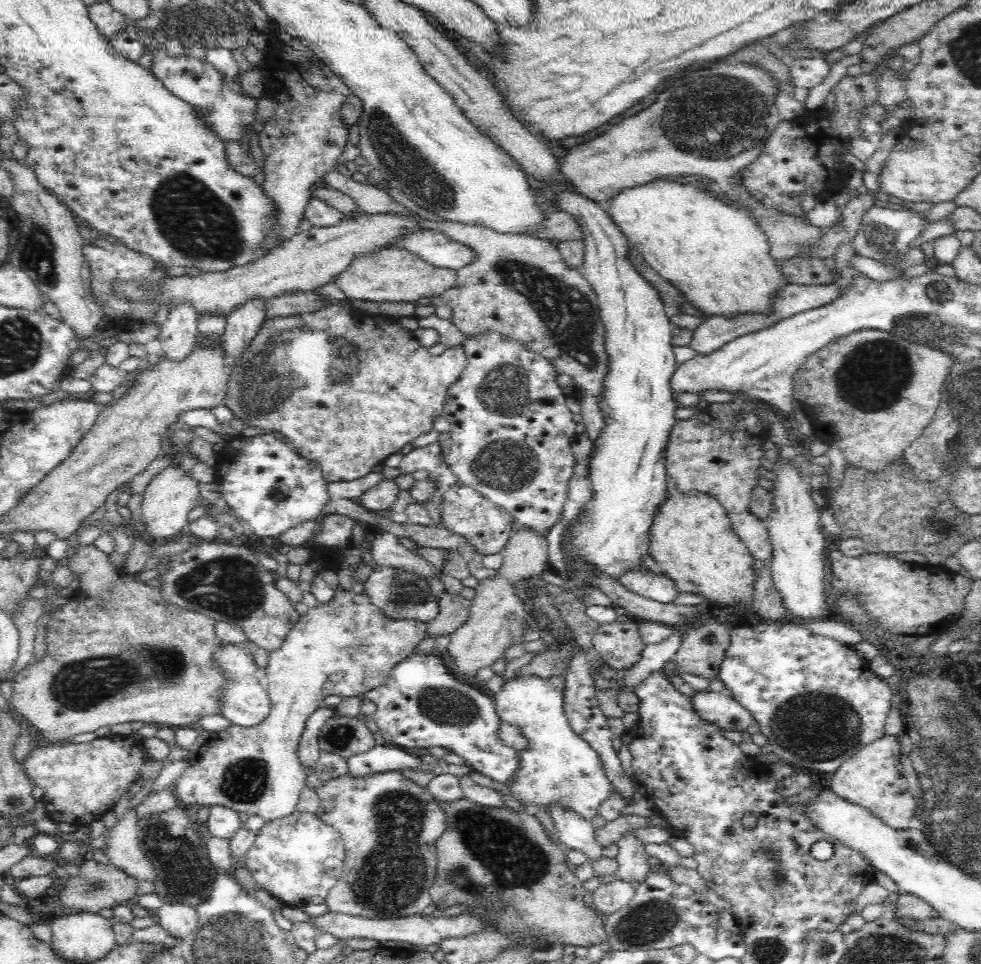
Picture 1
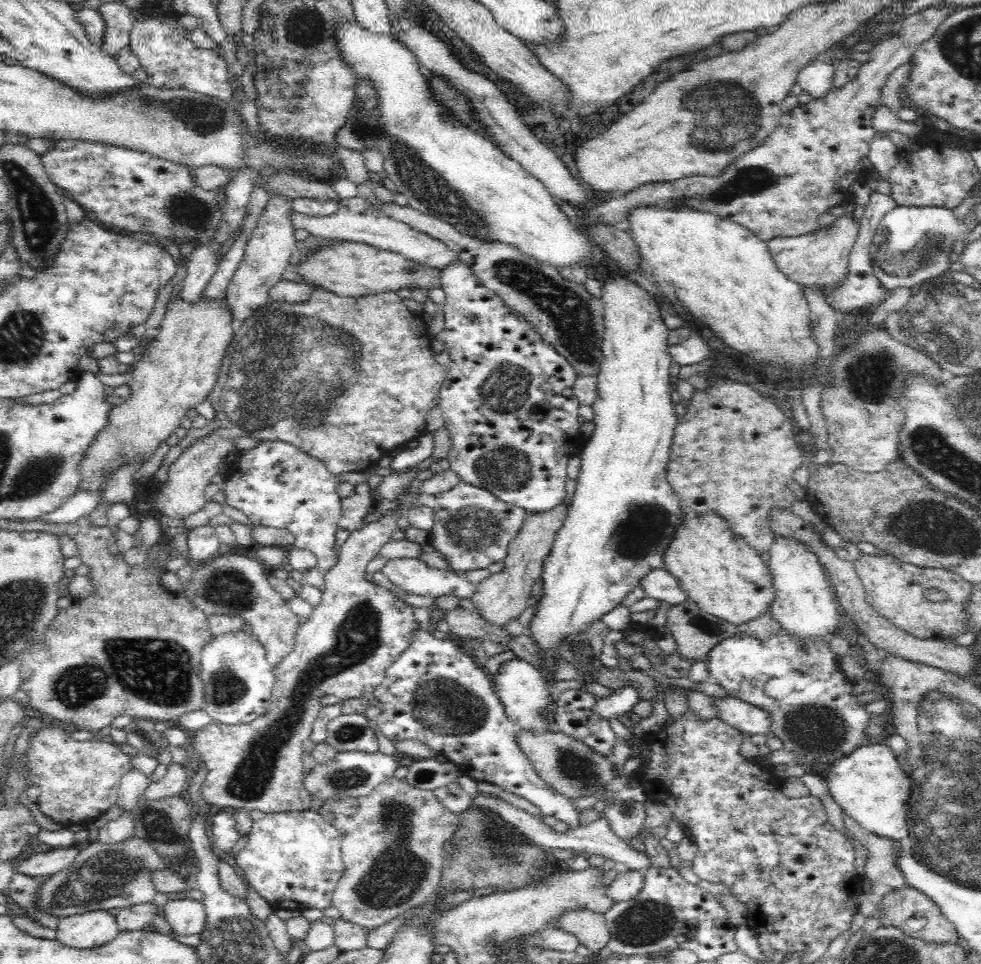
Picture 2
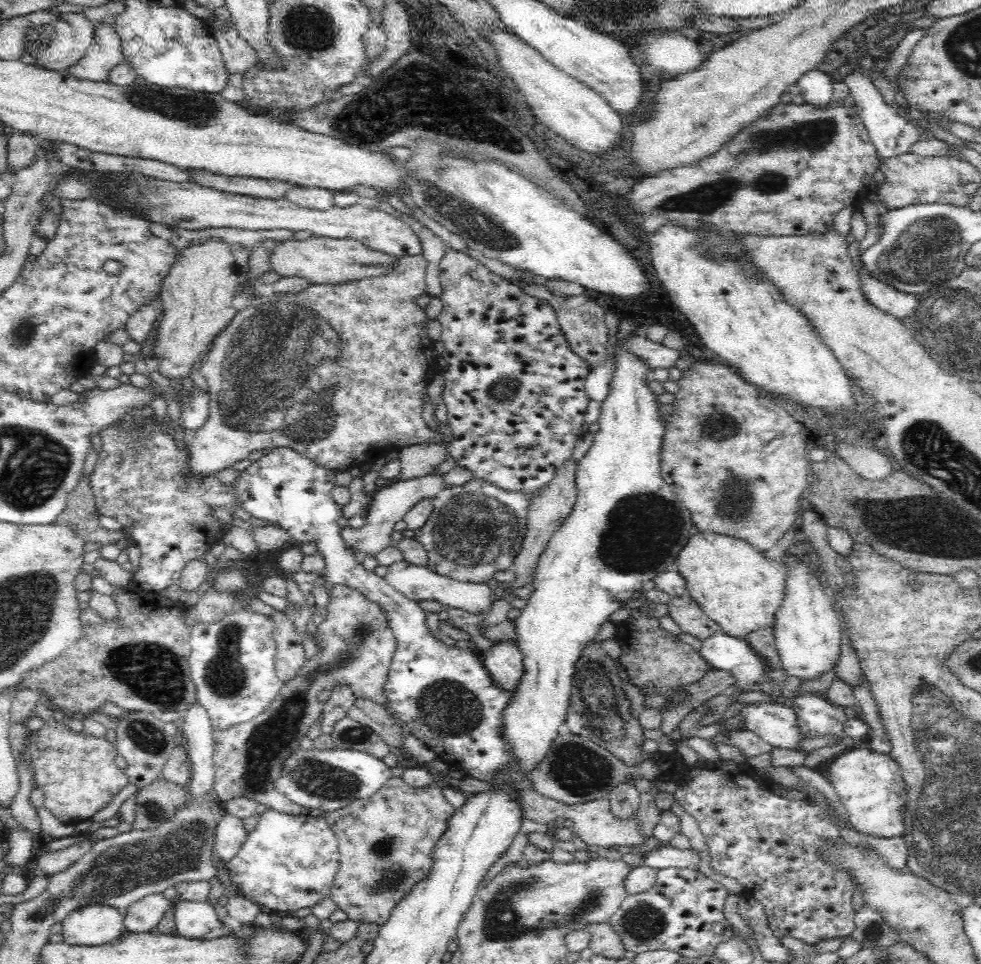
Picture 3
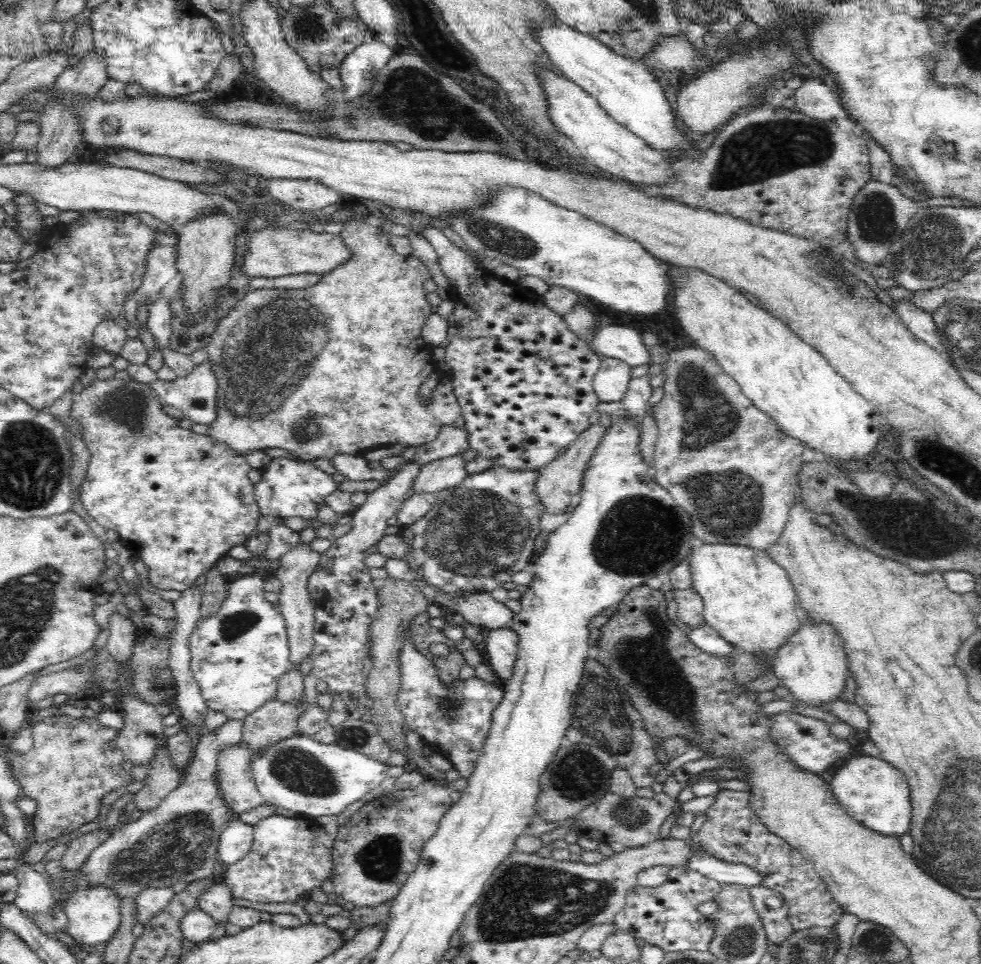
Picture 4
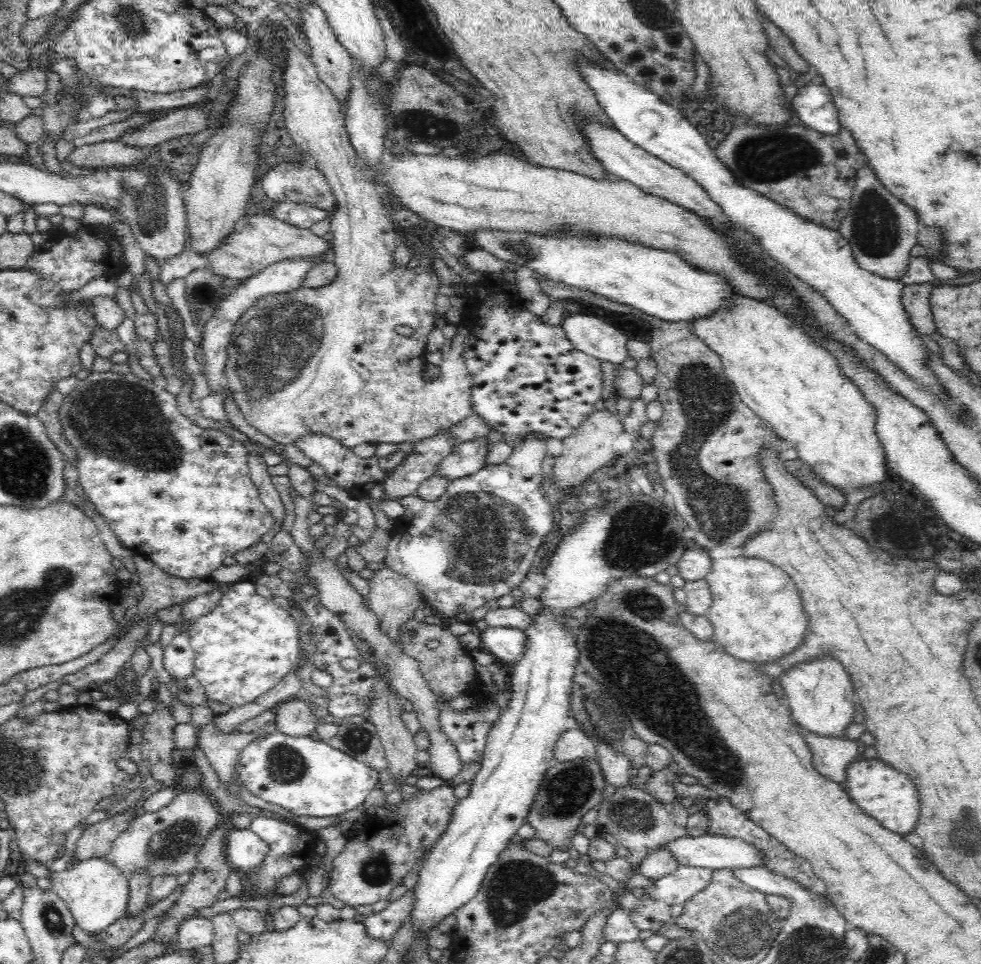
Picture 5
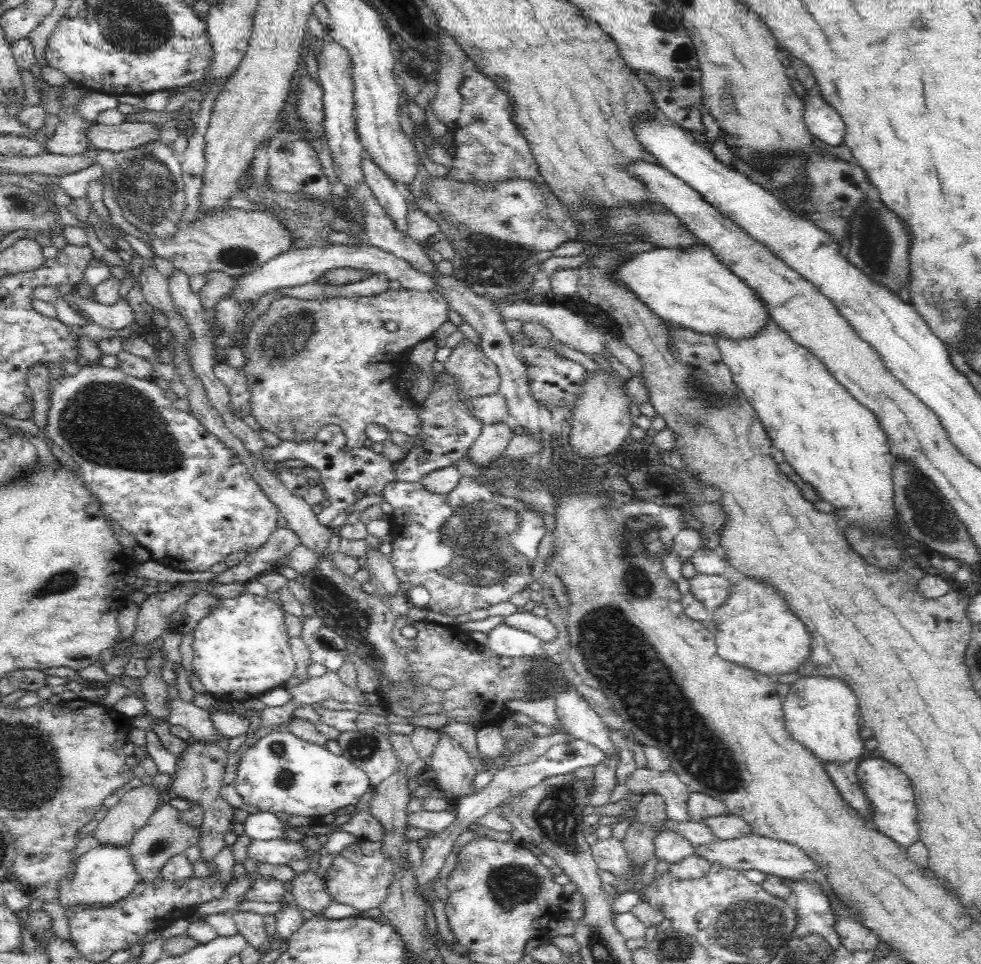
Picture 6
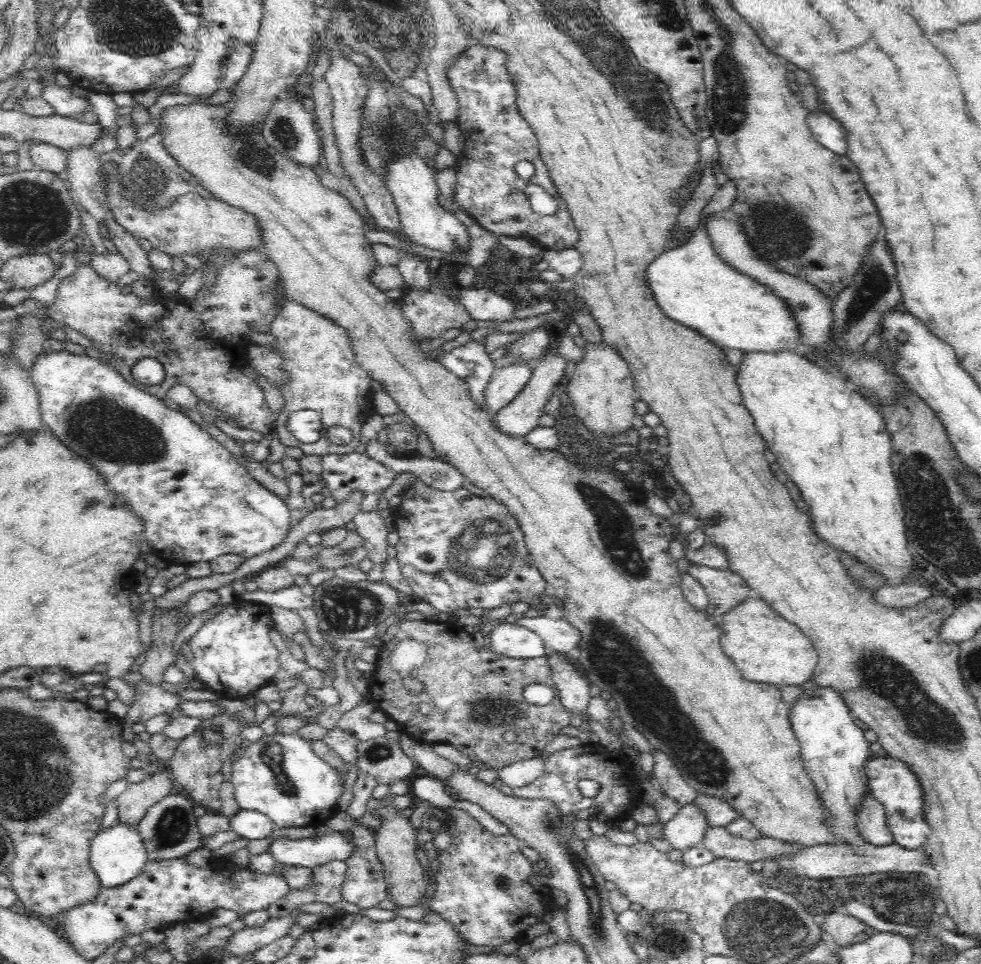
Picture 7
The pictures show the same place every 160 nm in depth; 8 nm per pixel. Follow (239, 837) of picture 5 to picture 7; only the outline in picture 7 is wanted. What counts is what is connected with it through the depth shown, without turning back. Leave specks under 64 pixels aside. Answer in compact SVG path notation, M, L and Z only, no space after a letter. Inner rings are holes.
M328 831L322 836L313 836L312 838L278 838L268 846L268 854L272 856L272 860L276 864L290 866L290 867L303 867L314 869L316 866L321 866L332 862L332 860L340 860L344 862L346 857L351 853L351 842L353 838L345 836L344 832Z

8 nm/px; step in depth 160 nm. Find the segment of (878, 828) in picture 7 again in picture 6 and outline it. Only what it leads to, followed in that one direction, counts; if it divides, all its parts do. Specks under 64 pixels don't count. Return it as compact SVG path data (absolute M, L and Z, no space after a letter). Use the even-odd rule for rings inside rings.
M858 759L847 761L824 761L823 767L827 775L833 780L838 792L843 796L843 800L848 801L860 815L866 817L866 821L871 822L869 816L869 806L865 802L864 793L861 791L859 780L857 779L856 769Z

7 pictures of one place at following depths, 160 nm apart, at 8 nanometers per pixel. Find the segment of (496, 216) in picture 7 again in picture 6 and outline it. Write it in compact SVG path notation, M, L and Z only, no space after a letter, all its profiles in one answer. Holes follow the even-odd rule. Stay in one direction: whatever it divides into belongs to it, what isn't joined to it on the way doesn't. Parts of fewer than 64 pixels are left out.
M472 69L468 78L460 86L462 102L456 119L453 143L456 154L453 156L448 175L457 180L480 180L481 182L509 181L512 178L525 178L533 182L544 182L539 176L538 165L534 160L527 140L513 127L509 116L511 104L505 92L498 90L489 78Z

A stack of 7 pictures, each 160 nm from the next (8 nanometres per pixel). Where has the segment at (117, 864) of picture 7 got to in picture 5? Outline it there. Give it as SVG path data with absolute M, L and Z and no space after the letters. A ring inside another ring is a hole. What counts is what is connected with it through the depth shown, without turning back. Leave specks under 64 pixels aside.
M20 852L19 858L19 865L24 872L34 875L37 879L50 880L53 892L64 900L71 916L75 919L76 926L89 937L100 937L114 922L125 916L128 894L130 894L129 880L120 875L116 869L112 869L112 866L108 866L103 857L75 863L64 872L52 872L52 874L50 868L28 857L26 853Z

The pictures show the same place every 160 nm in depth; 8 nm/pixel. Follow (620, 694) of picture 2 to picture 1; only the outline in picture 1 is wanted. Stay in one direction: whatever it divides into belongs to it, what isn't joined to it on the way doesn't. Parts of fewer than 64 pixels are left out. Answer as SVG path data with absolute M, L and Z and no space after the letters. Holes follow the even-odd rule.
M674 630L660 644L647 644L641 652L641 658L632 671L626 673L622 682L630 689L640 680L646 678L650 672L664 667L668 660L675 658L676 652L682 644L684 633Z

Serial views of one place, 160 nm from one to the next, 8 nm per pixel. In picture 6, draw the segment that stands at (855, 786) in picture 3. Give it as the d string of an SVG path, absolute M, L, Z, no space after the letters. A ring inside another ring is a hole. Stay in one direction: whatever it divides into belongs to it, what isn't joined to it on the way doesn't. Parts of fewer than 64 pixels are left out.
M882 757L864 759L857 764L855 773L869 806L872 826L892 837L902 847L914 844L919 839L918 808L908 777L895 764Z

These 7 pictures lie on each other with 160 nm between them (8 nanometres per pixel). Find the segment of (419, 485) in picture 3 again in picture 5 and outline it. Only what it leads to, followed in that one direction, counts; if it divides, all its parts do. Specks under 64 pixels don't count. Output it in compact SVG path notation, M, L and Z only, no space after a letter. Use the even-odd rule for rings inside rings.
M484 438L456 445L456 448L452 448L452 454L448 454L436 466L434 476L451 483L484 468L484 458L489 447L486 440Z

